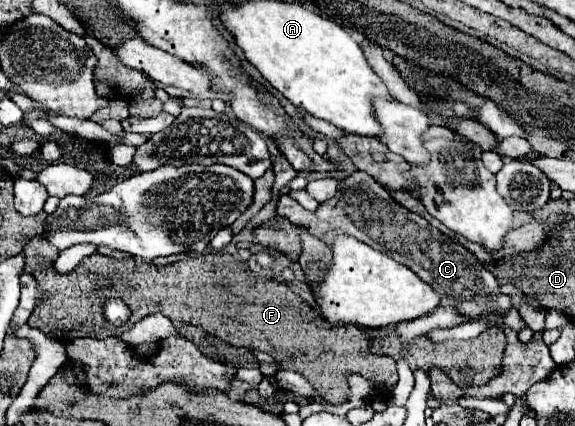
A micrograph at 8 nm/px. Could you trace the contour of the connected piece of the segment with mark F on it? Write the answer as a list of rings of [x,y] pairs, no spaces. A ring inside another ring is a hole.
[[[225,252],[183,258],[167,266],[155,266],[135,258],[107,258],[91,254],[83,258],[73,272],[59,274],[55,268],[35,266],[33,276],[51,292],[51,302],[43,300],[27,324],[59,342],[71,342],[79,336],[99,340],[119,336],[137,320],[161,312],[169,320],[201,326],[231,346],[247,346],[271,354],[281,370],[303,374],[331,404],[347,402],[347,372],[371,378],[375,382],[375,396],[387,396],[391,392],[391,388],[379,386],[381,380],[391,386],[397,382],[393,360],[371,354],[367,350],[371,346],[371,338],[361,328],[333,326],[289,286],[267,276],[257,276],[249,270],[249,266],[237,266],[235,258]],[[95,274],[109,278],[111,284],[101,288],[95,282]],[[109,298],[121,298],[131,308],[131,316],[123,326],[113,326],[105,320],[103,304]]]

